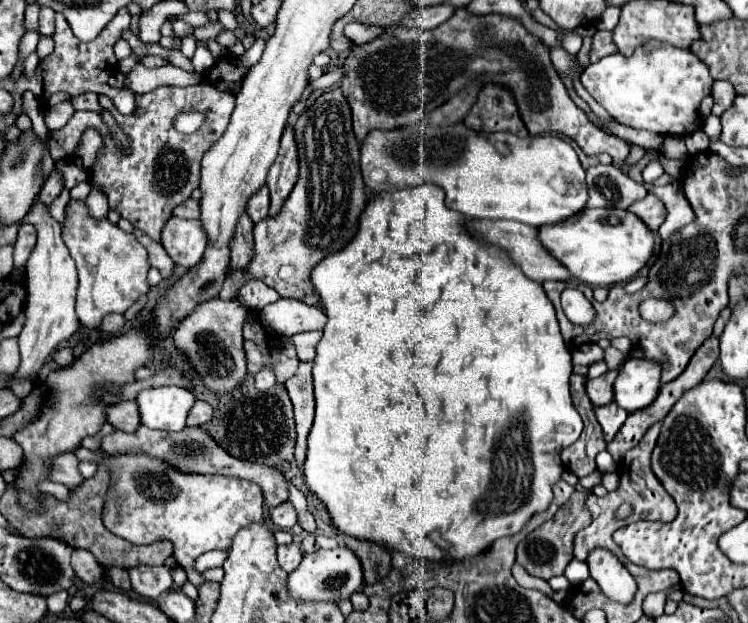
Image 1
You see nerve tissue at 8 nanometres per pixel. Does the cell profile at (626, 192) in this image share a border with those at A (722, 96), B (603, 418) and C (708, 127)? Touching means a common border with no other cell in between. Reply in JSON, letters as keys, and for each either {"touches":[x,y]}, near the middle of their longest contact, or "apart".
{"A":"apart","B":"apart","C":"apart"}

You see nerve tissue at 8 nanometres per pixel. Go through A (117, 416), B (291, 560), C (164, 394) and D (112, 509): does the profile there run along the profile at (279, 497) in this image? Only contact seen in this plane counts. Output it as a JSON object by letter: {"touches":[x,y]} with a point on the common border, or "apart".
{"A":{"touches":[128,432]},"B":"apart","C":{"touches":[162,429]},"D":{"touches":[187,472]}}

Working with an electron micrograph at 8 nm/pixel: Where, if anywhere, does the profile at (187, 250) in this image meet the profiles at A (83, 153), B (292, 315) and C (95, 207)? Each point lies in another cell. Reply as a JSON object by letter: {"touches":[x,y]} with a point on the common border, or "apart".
{"A":"apart","B":"apart","C":"apart"}

